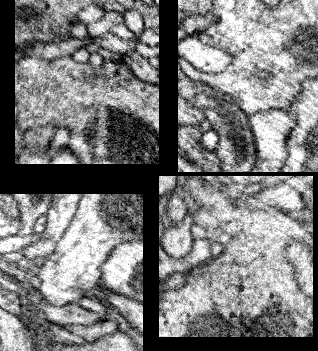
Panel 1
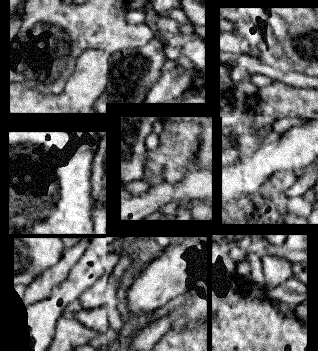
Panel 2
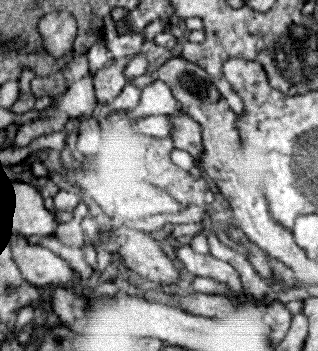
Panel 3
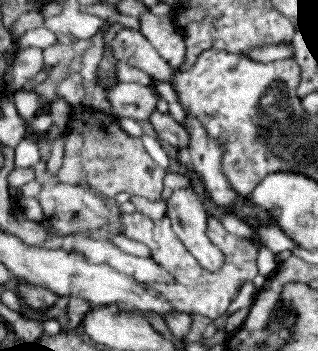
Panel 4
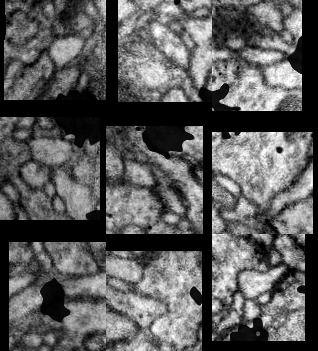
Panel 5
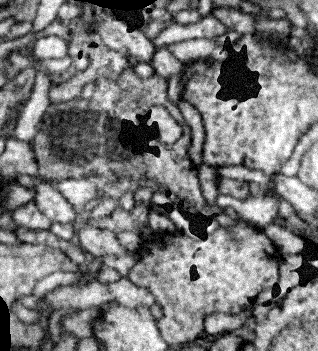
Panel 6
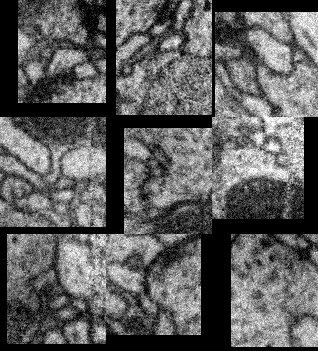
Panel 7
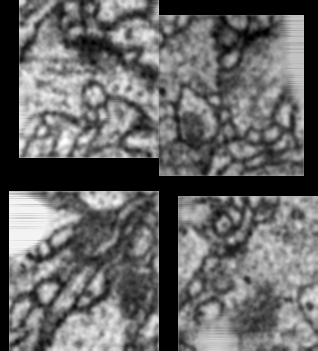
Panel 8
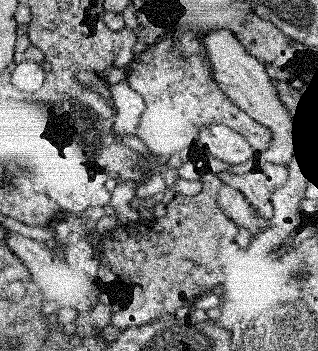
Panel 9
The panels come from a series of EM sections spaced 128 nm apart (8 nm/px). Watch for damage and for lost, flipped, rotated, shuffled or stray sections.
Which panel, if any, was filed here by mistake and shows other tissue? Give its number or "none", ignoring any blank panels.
8

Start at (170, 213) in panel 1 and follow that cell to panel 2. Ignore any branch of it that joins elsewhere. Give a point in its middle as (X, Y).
(299, 207)

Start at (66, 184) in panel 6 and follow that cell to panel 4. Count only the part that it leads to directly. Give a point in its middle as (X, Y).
(27, 155)

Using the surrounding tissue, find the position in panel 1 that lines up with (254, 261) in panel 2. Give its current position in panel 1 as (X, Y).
(201, 248)

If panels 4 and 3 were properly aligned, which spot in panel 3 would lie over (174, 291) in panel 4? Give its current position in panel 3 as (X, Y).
(211, 313)

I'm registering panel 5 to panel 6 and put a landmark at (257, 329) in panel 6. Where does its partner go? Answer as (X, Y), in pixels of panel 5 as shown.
(242, 309)

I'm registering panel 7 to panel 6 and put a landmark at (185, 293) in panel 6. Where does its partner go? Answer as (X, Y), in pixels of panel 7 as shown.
(191, 164)

